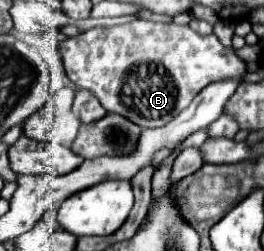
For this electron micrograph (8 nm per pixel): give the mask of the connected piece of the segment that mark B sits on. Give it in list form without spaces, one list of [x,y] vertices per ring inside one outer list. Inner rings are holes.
[[[135,20],[113,28],[91,28],[63,40],[59,54],[77,88],[91,90],[107,112],[123,114],[143,128],[171,122],[207,84],[245,74],[245,62],[225,48],[215,34],[201,36],[175,22]]]

